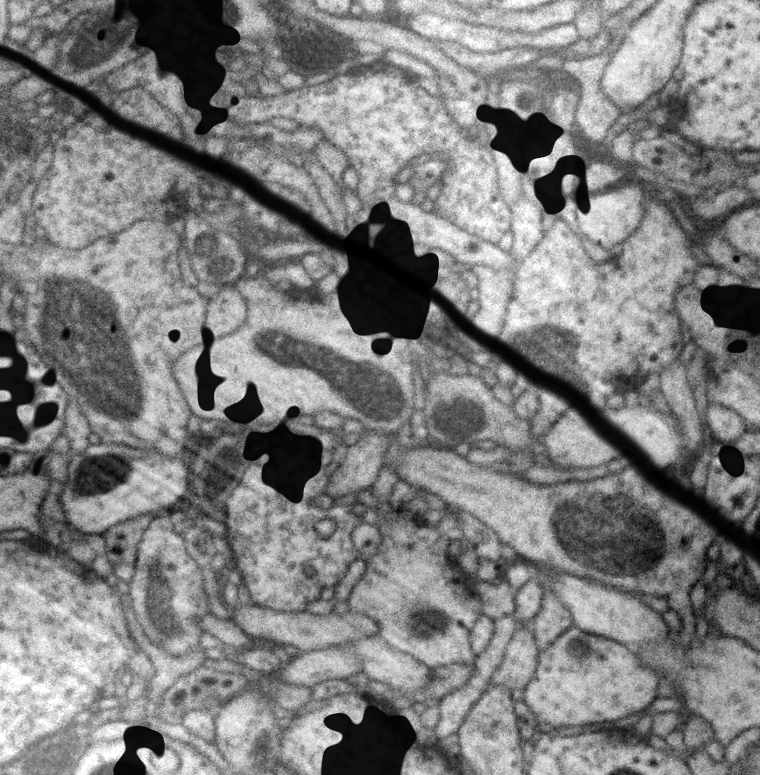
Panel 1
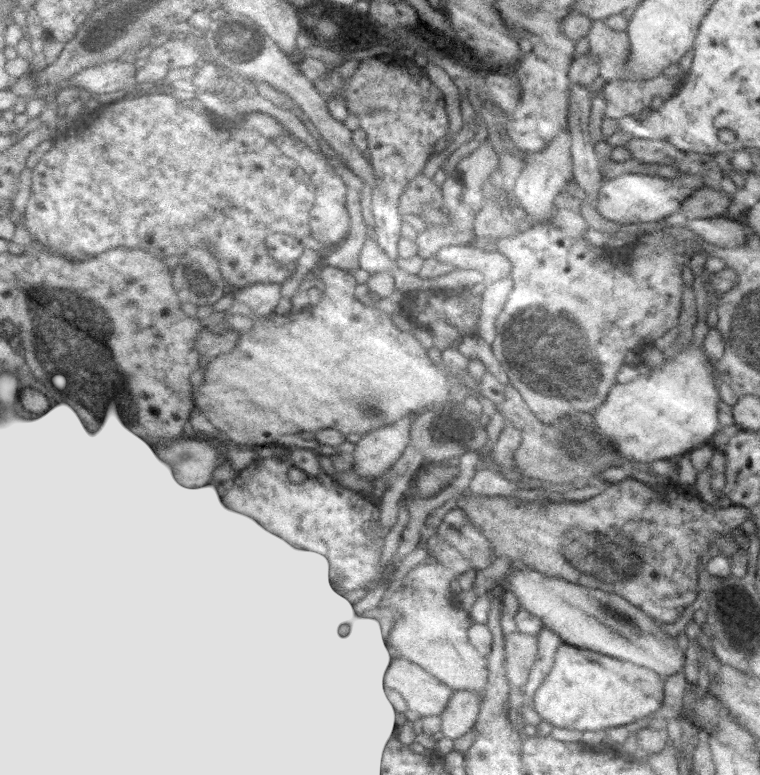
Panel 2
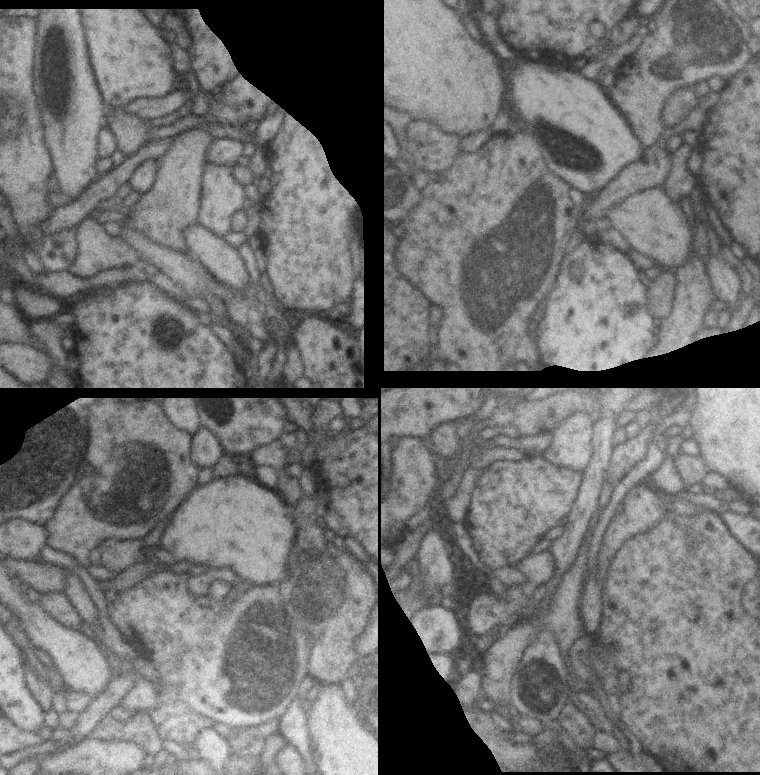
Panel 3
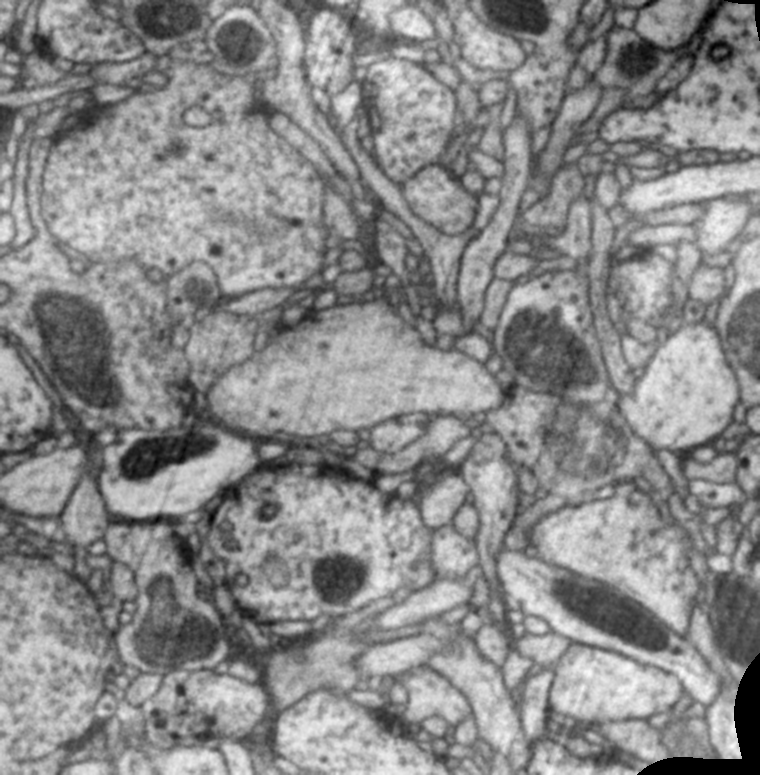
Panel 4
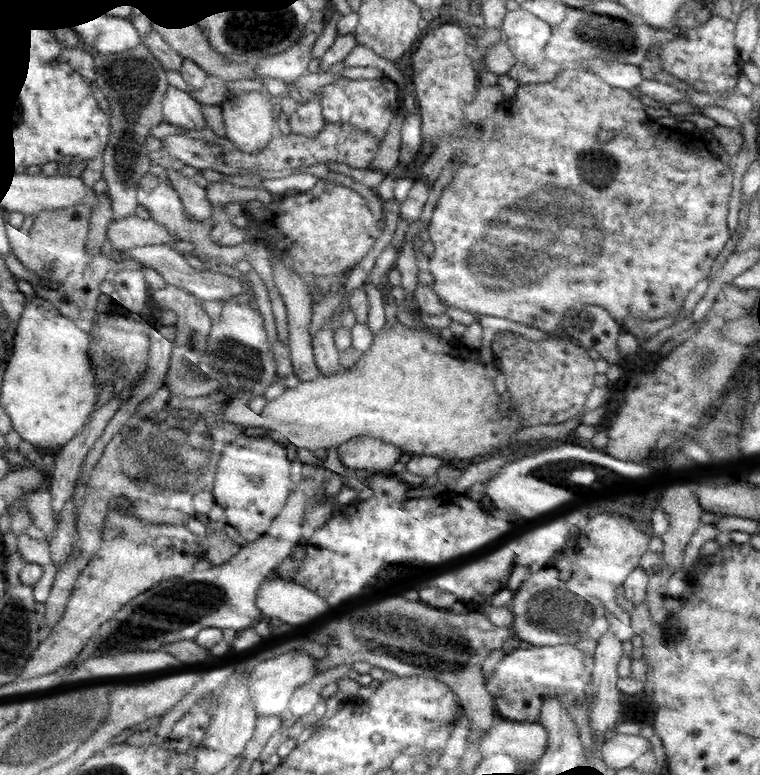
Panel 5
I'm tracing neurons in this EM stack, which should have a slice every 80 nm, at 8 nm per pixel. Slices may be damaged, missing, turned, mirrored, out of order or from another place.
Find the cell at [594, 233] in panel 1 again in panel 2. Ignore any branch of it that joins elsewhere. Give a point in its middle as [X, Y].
[633, 199]

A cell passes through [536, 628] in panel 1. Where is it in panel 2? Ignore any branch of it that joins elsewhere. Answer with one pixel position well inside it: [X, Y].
[548, 643]

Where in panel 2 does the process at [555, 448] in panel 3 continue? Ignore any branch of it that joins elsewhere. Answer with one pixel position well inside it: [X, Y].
[421, 190]

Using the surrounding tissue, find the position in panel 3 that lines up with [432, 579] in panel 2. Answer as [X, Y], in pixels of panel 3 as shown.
[119, 251]

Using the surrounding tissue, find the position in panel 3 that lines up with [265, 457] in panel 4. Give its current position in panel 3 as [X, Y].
[503, 45]

